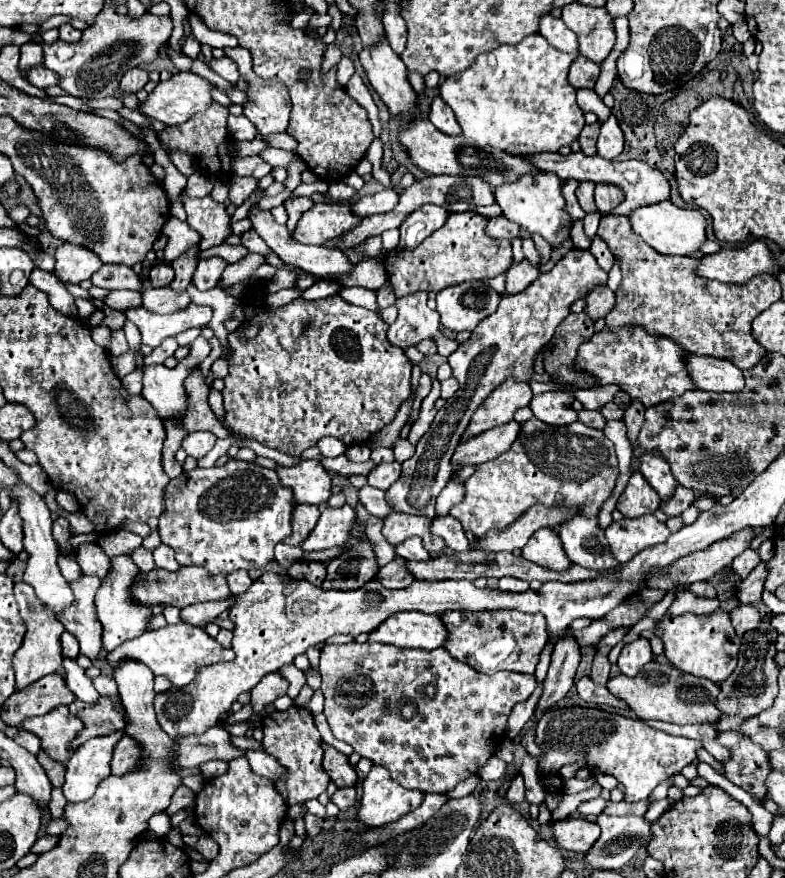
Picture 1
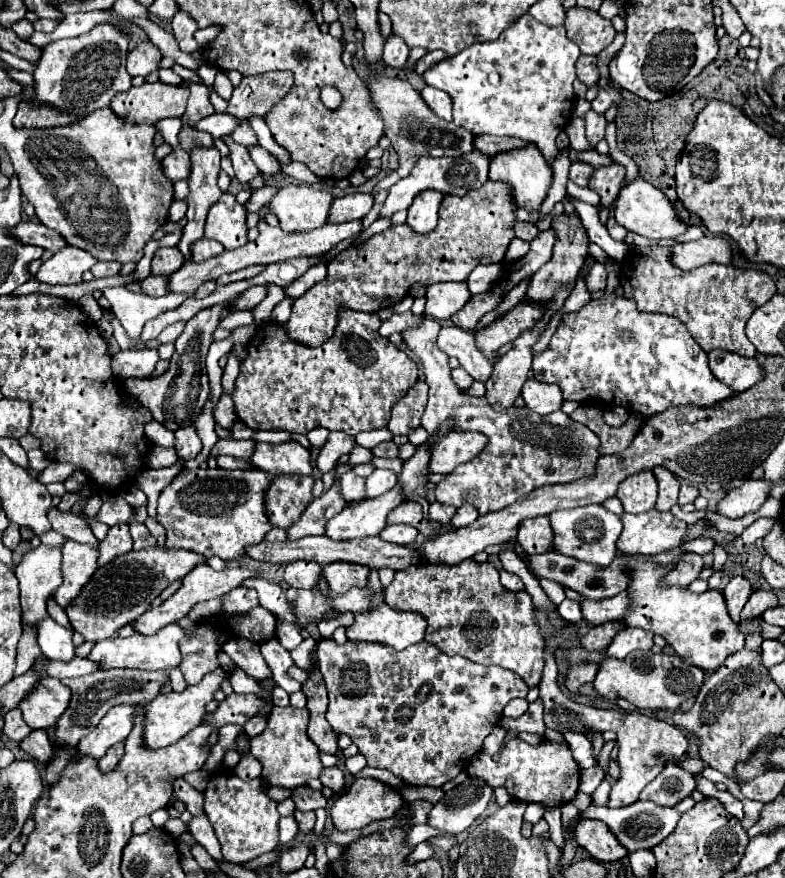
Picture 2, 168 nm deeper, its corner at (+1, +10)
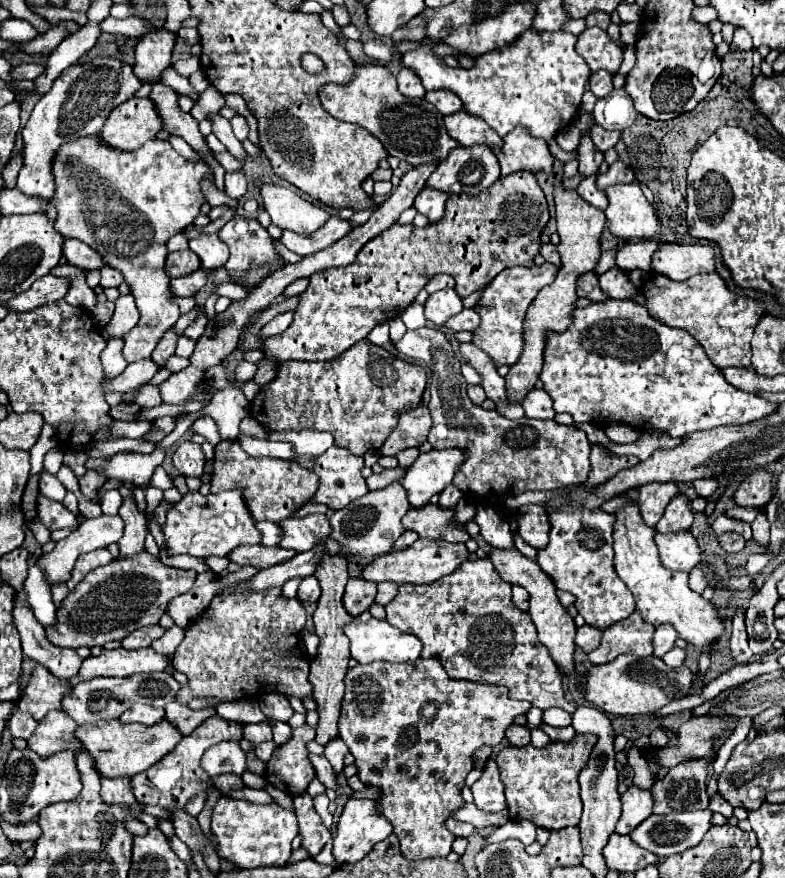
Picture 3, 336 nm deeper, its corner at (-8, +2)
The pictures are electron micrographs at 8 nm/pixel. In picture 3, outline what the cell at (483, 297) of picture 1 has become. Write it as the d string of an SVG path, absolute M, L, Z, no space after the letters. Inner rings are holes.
M443 289L433 295L429 295L425 303L425 317L427 321L435 323L437 327L443 327L445 321L457 313L461 313L463 301L453 289Z

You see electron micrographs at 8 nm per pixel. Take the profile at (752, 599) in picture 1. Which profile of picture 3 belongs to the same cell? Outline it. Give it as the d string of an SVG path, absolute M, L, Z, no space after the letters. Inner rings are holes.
M737 609L731 619L733 631L731 631L731 655L737 663L749 663L753 659L753 653L747 643L747 631L745 631L745 613L743 609Z

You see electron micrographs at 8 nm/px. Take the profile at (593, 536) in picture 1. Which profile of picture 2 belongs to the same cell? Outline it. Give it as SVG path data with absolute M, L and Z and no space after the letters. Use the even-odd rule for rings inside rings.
M588 505L570 511L554 511L550 513L550 527L554 531L552 551L574 557L578 561L588 561L600 567L608 567L616 557L616 541L622 531L620 516L610 513L602 505Z

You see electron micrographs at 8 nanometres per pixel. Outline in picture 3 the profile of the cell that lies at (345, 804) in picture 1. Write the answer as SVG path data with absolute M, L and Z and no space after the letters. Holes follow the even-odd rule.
M309 755L315 771L317 771L317 779L325 785L325 789L331 789L331 791L337 791L337 775L331 767L331 763L327 761L327 757L323 755Z

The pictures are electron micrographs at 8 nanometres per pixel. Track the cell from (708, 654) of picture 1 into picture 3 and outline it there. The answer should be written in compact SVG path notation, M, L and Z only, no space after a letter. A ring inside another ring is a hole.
M631 501L627 507L619 509L615 513L617 521L615 521L615 571L617 575L623 579L623 583L627 585L627 589L633 593L635 597L635 611L641 613L641 617L645 617L645 623L659 627L661 623L669 623L675 627L675 631L679 633L681 639L685 639L689 645L693 645L699 651L705 651L707 647L711 647L723 633L725 633L725 619L719 615L717 607L711 601L705 601L699 593L689 589L689 573L673 573L665 567L661 567L659 563L659 553L653 541L653 533L655 529L647 527L641 519L641 513L637 509L637 505Z

